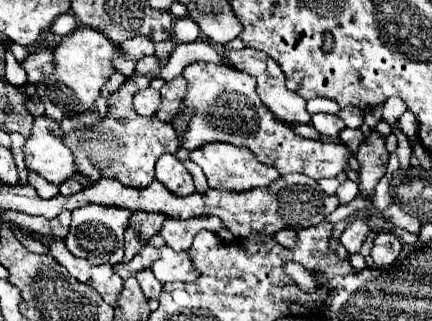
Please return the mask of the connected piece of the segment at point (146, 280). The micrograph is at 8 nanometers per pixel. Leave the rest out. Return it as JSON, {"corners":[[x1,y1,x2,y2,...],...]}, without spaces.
{"corners":[[144,269,144,271,138,271,136,273,136,279,144,291,144,295,148,299,158,299,160,293,162,293,162,283,154,277,154,273,150,269]]}

